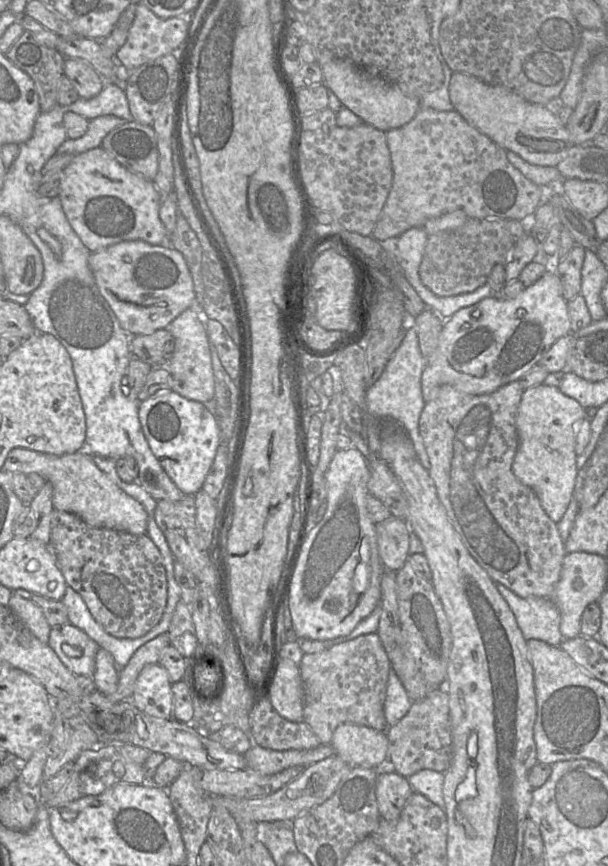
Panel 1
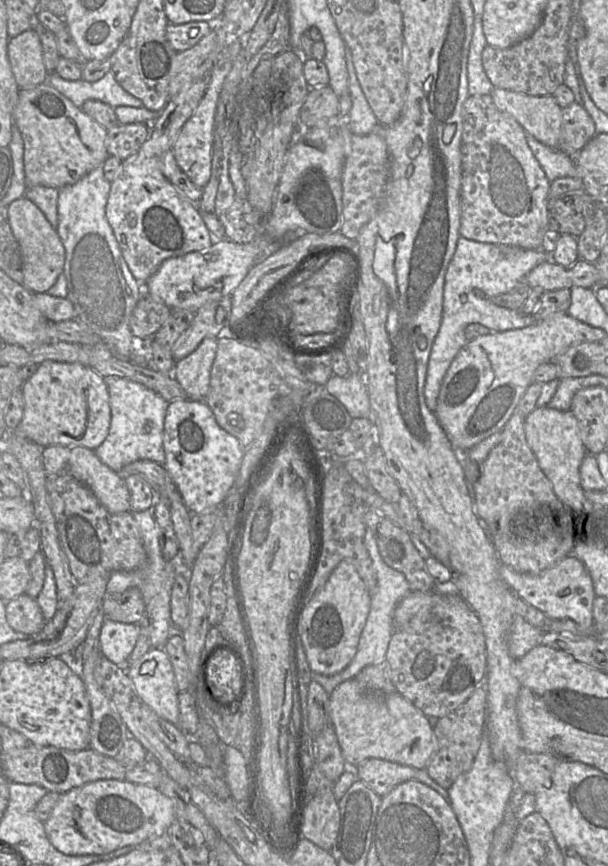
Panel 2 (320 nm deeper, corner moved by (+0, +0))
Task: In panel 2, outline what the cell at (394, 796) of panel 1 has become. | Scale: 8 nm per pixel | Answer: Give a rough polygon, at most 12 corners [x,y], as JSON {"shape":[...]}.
{"shape":[[379,758],[357,765],[358,777],[380,797],[418,780],[450,803],[426,769]]}

